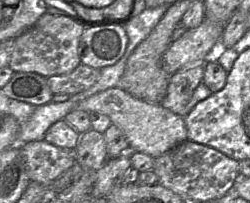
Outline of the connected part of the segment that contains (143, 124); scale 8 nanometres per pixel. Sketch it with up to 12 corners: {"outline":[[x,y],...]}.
{"outline":[[119,87],[75,110],[107,115],[130,152],[157,158],[188,140],[184,117]]}

